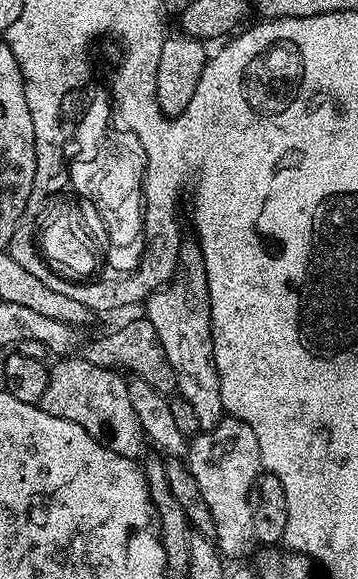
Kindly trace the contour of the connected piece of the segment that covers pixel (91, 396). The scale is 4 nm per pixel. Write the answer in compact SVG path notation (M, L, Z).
M65 357L54 363L57 364L49 367L47 390L39 404L41 408L51 413L51 417L63 417L75 421L75 425L83 425L83 429L107 449L128 459L140 460L147 438L131 405L126 376L109 367L91 365L91 361L83 357Z

